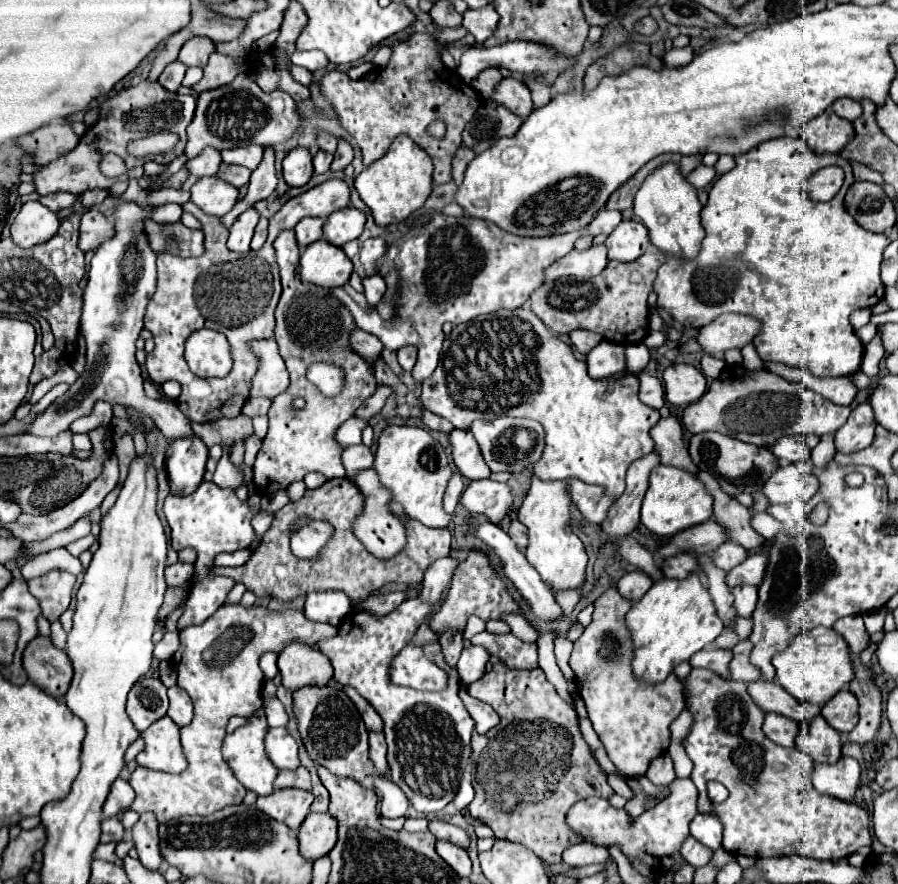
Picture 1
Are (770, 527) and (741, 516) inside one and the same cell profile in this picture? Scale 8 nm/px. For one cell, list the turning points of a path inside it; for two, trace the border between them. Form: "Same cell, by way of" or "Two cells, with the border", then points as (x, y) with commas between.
Two cells, with the border (754, 513), (751, 521), (752, 526), (755, 528), (755, 531), (757, 531), (757, 533), (760, 533), (766, 539), (767, 544)

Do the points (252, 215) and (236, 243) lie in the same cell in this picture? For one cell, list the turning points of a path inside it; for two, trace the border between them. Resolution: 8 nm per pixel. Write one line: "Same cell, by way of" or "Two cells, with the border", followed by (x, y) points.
Same cell, by way of (235, 241)

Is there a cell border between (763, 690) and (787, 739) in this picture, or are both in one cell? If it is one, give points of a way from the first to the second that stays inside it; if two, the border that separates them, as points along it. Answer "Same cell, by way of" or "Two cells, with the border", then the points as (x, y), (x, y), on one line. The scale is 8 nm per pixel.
Two cells, with the border (766, 713), (784, 715), (786, 718), (793, 719), (794, 722), (803, 725)

